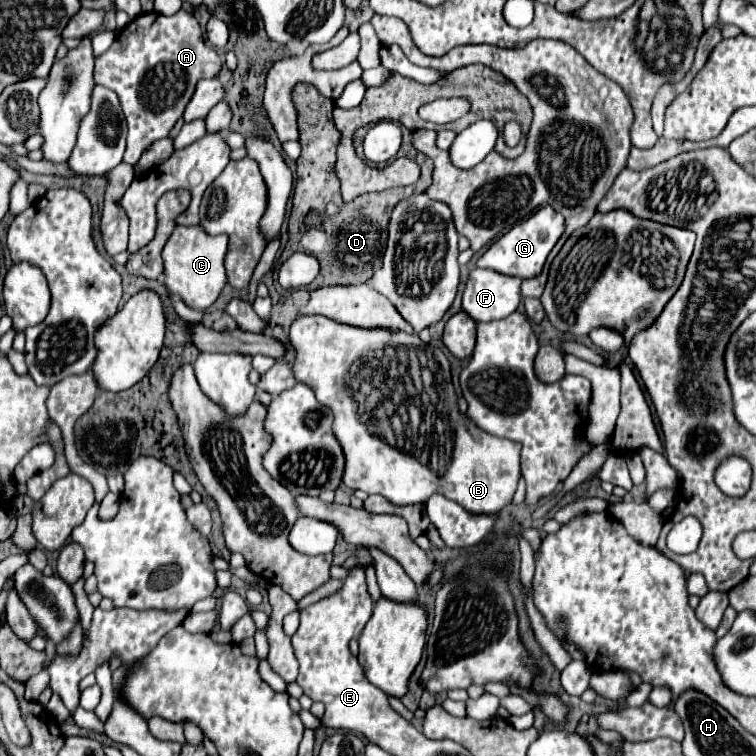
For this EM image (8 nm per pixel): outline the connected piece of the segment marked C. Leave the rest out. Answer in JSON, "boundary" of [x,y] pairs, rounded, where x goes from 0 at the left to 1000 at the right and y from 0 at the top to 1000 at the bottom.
{"boundary":[[[234,298],[221,324],[216,327],[216,353],[218,353],[218,380],[237,390],[253,409],[274,409],[284,401],[292,382],[300,377],[300,364],[295,343],[300,335],[300,311],[274,311],[263,298],[242,300]]]}

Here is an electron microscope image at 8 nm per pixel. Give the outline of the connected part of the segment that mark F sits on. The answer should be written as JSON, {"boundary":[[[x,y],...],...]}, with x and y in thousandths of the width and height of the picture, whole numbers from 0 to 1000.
{"boundary":[[[626,356],[612,385],[612,411],[631,427],[644,427],[676,417],[689,401],[689,369],[655,361],[649,356]]]}

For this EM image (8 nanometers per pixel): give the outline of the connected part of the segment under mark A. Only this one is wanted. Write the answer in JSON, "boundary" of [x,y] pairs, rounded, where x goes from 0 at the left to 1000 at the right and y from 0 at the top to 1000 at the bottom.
{"boundary":[[[242,12],[226,22],[189,17],[171,28],[171,33],[157,41],[149,60],[126,78],[126,110],[157,126],[171,163],[163,213],[179,218],[205,187],[221,181],[234,157],[239,157],[261,107],[287,102],[290,91],[292,78],[287,67],[274,60],[255,17]]]}

